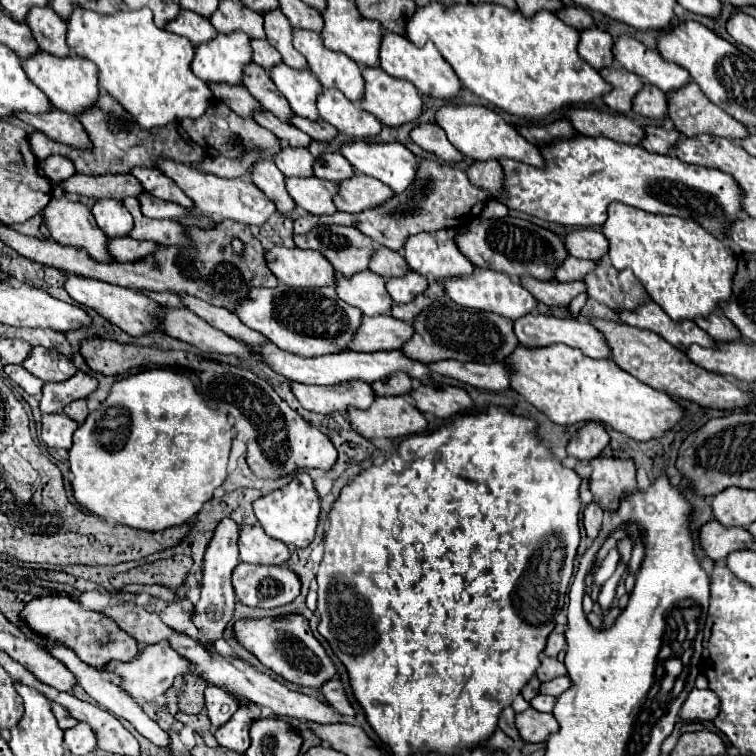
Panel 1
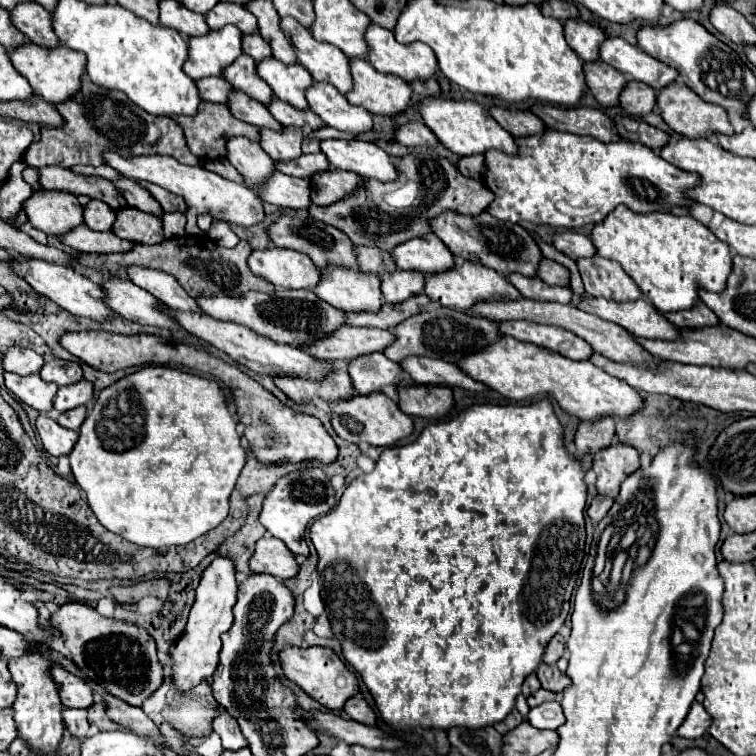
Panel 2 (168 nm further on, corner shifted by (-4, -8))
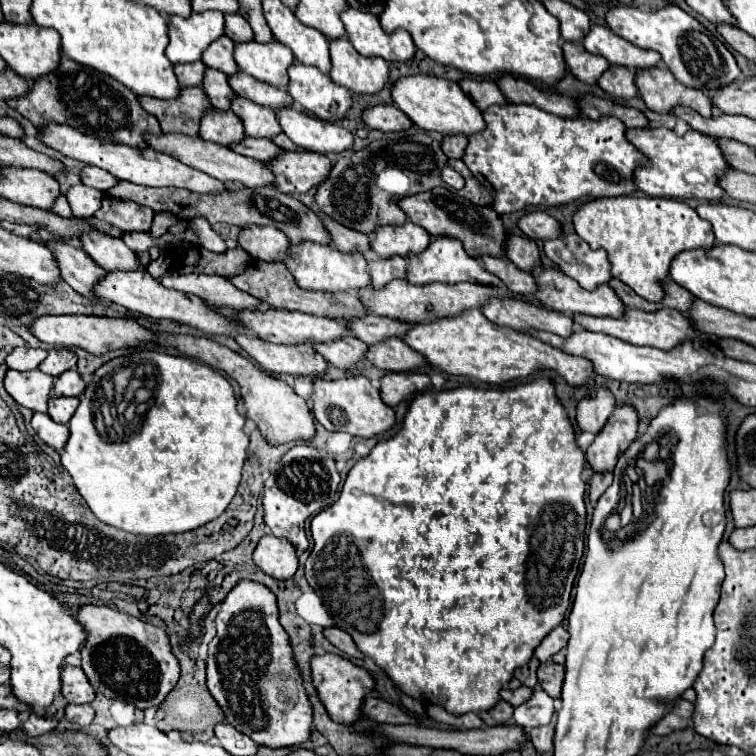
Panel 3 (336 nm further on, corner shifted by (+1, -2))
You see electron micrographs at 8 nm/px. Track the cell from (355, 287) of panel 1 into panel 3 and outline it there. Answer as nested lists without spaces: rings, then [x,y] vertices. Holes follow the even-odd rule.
[[[302,242],[300,246],[292,246],[286,266],[296,278],[296,284],[304,290],[320,290],[336,294],[348,290],[362,290],[370,284],[366,258],[362,254],[342,254],[334,246],[322,246],[314,242]]]

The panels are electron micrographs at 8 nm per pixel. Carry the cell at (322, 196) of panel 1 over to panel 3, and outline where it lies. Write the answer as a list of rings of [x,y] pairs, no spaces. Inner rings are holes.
[[[162,134],[162,136],[148,136],[148,144],[154,150],[164,152],[172,158],[178,158],[180,162],[184,162],[192,168],[198,168],[220,182],[240,182],[246,188],[260,188],[260,186],[274,188],[274,174],[268,164],[256,162],[254,158],[248,158],[248,156],[240,156],[234,150],[218,146],[214,142],[206,142],[202,138],[192,138],[192,136],[184,136],[184,134]]]

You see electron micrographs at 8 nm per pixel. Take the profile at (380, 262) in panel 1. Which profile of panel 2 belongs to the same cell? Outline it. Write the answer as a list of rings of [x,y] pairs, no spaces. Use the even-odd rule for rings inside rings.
[[[355,246],[357,254],[357,266],[361,272],[381,274],[381,272],[395,272],[397,266],[393,264],[393,256],[381,248],[369,248],[369,246]]]

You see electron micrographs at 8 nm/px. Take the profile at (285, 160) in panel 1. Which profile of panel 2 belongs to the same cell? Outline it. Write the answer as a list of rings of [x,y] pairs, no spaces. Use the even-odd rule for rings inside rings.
[[[283,126],[281,130],[259,128],[259,144],[271,160],[293,160],[301,156],[303,130],[299,126]]]

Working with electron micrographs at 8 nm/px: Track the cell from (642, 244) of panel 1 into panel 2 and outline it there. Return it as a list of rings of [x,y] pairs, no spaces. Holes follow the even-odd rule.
[[[617,206],[605,216],[605,220],[595,224],[591,240],[597,254],[619,262],[643,296],[647,296],[661,312],[689,310],[697,302],[699,286],[709,292],[725,290],[725,282],[733,266],[729,246],[689,214],[637,214],[627,206]]]

